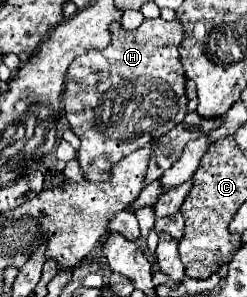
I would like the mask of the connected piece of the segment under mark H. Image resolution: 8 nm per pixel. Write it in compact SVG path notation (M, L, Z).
M144 19L142 25L134 31L124 29L122 25L112 25L112 43L102 51L88 51L78 55L66 75L64 91L64 113L72 131L80 137L82 145L78 151L80 169L86 181L106 181L110 179L110 165L118 159L130 155L132 151L152 143L152 139L168 133L176 127L186 115L186 95L184 95L184 69L178 61L178 45L182 41L184 29L176 21Z

